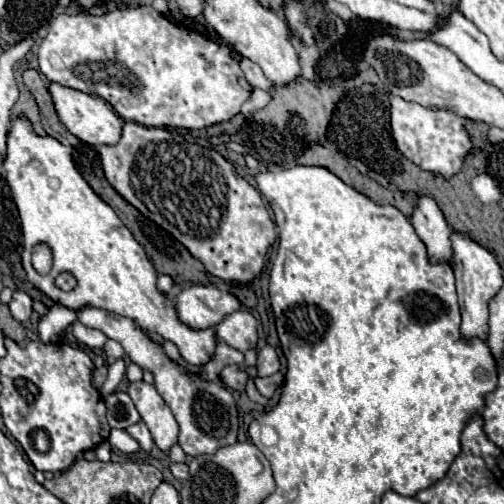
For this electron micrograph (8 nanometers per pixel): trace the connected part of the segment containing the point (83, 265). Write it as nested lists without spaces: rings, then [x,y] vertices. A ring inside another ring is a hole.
[[[15,118],[7,138],[7,158],[3,166],[21,218],[23,268],[35,288],[71,310],[97,306],[133,320],[141,330],[171,340],[189,366],[203,366],[209,362],[217,348],[215,330],[193,330],[179,320],[173,300],[157,290],[157,272],[145,250],[123,226],[113,208],[103,202],[77,172],[71,158],[71,146],[63,146],[51,136],[37,136],[25,118]],[[39,244],[47,244],[53,254],[51,272],[45,276],[31,264],[33,250]],[[61,272],[73,274],[77,280],[73,290],[63,292],[55,286],[55,278]]]

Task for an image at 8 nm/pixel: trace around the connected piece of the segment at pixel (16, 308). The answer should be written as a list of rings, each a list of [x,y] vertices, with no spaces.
[[[15,290],[9,308],[11,308],[11,314],[13,314],[15,320],[19,320],[19,322],[29,322],[31,314],[33,314],[33,300],[31,300],[25,292]]]

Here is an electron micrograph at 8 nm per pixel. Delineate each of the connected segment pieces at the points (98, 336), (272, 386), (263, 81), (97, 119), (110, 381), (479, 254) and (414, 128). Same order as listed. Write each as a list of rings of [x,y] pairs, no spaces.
[[[79,322],[73,324],[73,334],[79,342],[83,342],[85,346],[89,348],[103,348],[105,342],[107,342],[107,336],[101,332],[101,330],[93,330],[93,328],[87,328]]]
[[[277,372],[277,374],[273,374],[273,376],[265,376],[265,378],[255,376],[255,378],[253,378],[253,382],[255,382],[255,386],[257,386],[259,394],[263,394],[265,398],[271,398],[271,396],[275,394],[275,390],[283,384],[283,374],[281,374],[281,372]]]
[[[241,58],[239,66],[241,66],[241,70],[245,72],[247,80],[249,80],[249,82],[251,82],[255,88],[261,88],[261,90],[269,90],[269,88],[273,86],[273,82],[265,78],[263,70],[261,70],[261,68],[259,68],[255,62],[251,62],[251,60],[247,60],[247,58]]]
[[[51,82],[47,90],[49,90],[51,98],[53,98],[53,104],[55,104],[59,120],[79,140],[83,140],[83,142],[87,142],[91,146],[97,146],[97,144],[117,144],[119,142],[123,120],[115,114],[111,104],[107,104],[103,98],[95,98],[91,94],[85,94],[81,90],[73,90],[73,88],[61,86],[57,82]]]
[[[117,360],[115,364],[109,366],[109,374],[107,380],[101,386],[101,394],[109,396],[111,392],[115,392],[115,388],[125,380],[125,360]]]
[[[451,232],[451,246],[453,246],[453,256],[451,256],[451,266],[455,272],[457,280],[457,294],[459,294],[459,306],[461,306],[461,332],[465,338],[487,338],[487,300],[495,296],[495,292],[503,284],[503,270],[493,254],[493,250],[477,244],[469,234],[465,232]]]
[[[391,96],[391,128],[393,140],[397,148],[419,168],[441,174],[445,178],[457,174],[461,170],[463,158],[471,148],[469,136],[463,130],[465,118],[455,116],[453,112],[443,110],[429,110],[419,104],[405,102],[399,96]]]

